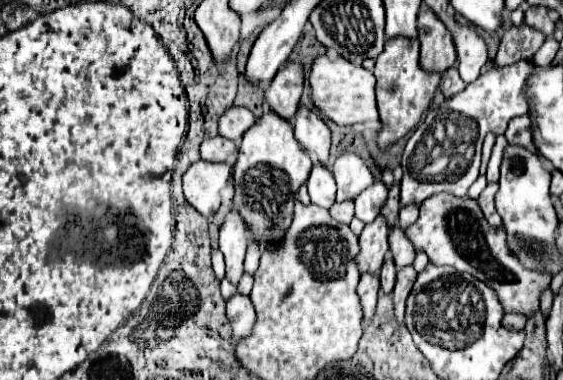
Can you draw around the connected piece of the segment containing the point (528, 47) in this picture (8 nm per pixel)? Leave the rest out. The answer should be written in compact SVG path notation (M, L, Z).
M528 24L512 26L510 30L504 32L502 44L494 62L496 66L508 66L518 60L532 60L534 52L542 46L544 40L546 36Z

